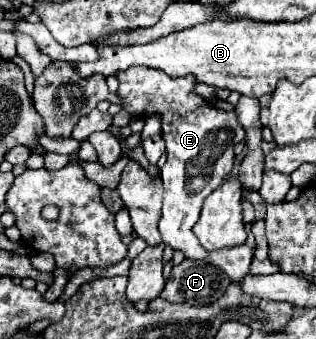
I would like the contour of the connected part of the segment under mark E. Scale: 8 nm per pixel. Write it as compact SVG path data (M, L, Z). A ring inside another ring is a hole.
M129 68L117 74L119 96L123 108L135 116L145 118L151 114L161 114L163 118L163 140L167 142L167 162L161 168L161 178L165 186L163 210L159 218L159 232L163 244L179 250L189 260L203 260L221 268L233 282L243 280L249 272L253 258L253 248L247 244L235 248L223 248L219 252L207 252L199 240L193 236L193 226L199 220L199 212L207 194L217 188L231 172L235 162L235 144L245 142L245 130L237 120L235 112L223 112L211 108L201 96L193 92L193 78L171 78L165 72L151 68Z

